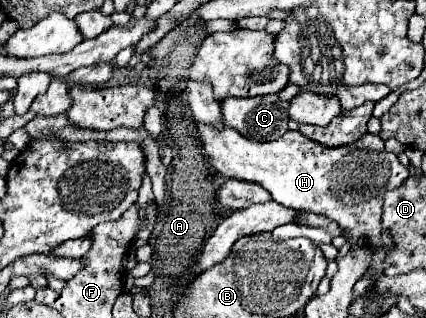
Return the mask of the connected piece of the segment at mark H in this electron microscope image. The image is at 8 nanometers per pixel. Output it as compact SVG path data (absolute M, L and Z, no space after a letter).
M196 124L196 130L202 146L206 148L210 166L220 176L260 184L270 192L274 202L286 208L328 216L344 228L344 236L348 236L352 244L356 244L360 236L366 236L374 248L370 270L382 274L382 262L392 248L390 232L382 230L382 190L398 188L410 172L400 164L396 154L384 148L384 140L380 136L366 134L350 146L326 148L322 144L314 144L296 130L288 130L274 142L248 140L230 126L216 128L210 124Z

